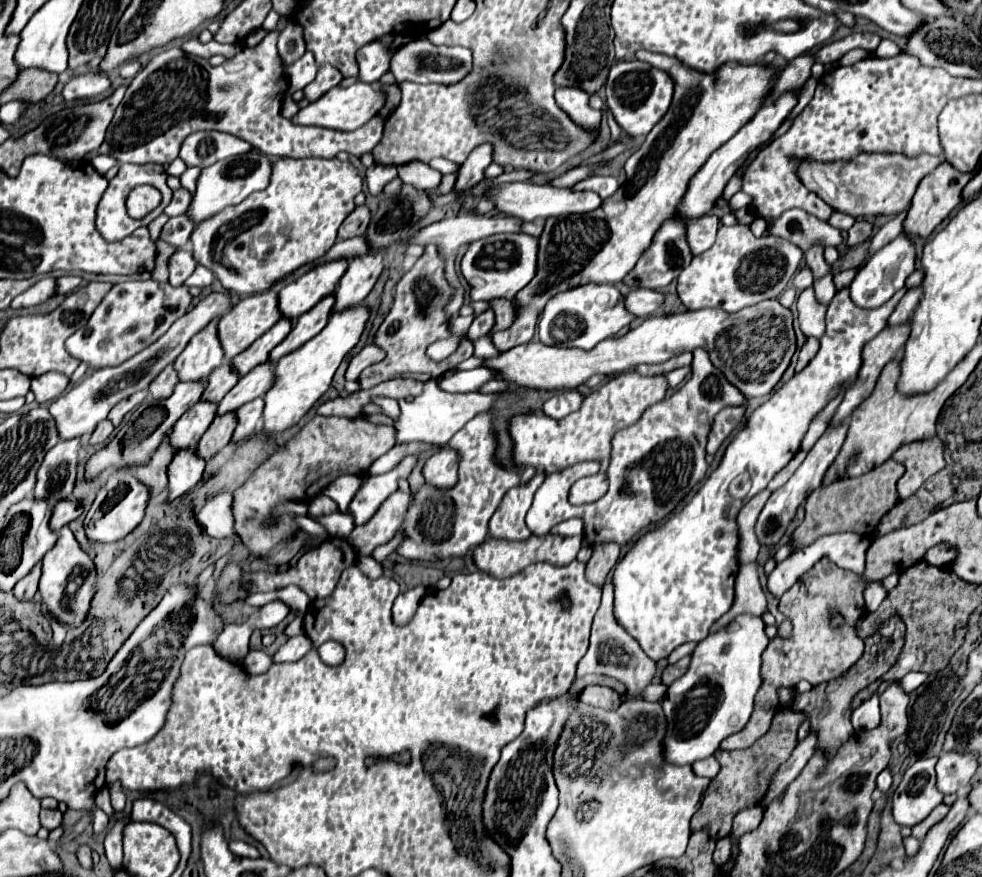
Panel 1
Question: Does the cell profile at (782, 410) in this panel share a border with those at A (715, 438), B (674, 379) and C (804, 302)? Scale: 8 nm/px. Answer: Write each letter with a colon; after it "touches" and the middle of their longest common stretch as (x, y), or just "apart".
A: touches (734, 431)
B: apart
C: touches (825, 322)

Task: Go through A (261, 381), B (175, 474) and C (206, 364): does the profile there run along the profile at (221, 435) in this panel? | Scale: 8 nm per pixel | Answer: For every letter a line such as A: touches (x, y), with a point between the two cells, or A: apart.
A: touches (224, 414)
B: touches (199, 455)
C: apart

